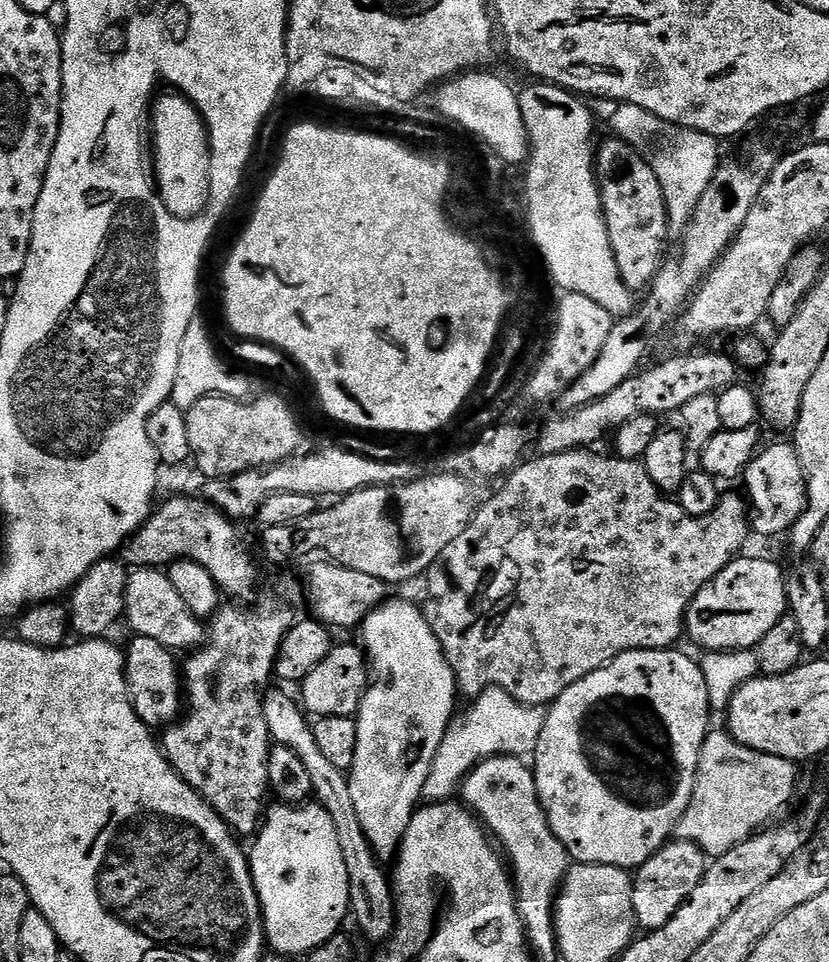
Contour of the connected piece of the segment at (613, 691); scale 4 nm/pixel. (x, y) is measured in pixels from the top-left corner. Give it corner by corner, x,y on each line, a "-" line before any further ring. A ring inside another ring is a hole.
646,650
641,652
623,652
614,657
603,668
586,674
574,686
570,686
557,700
553,700
547,709
542,726
542,734
538,738
538,746
534,753
534,771
538,798
544,807
546,818
550,822
550,830
554,830
555,840
566,846
569,857
577,864
605,864
625,870
641,868
660,848
673,839
678,822
692,801
696,785
696,771
702,754
704,739
708,737
708,687
699,663
682,653
680,650

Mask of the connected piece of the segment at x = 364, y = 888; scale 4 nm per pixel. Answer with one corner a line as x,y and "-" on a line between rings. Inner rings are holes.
265,691
263,693
268,735
276,744
294,750
294,754
302,758
302,766
306,766
310,774
310,786
315,803
323,806
326,814
330,814
334,822
334,830
338,830
338,847
342,849
342,858
346,861
346,874
350,882
348,907
351,919
353,921
356,919
356,924
366,939
387,941
392,934
392,929
396,927
396,897
392,895
389,873
380,869
383,868
381,861
376,859
376,853
373,852
362,830
362,822
358,822
348,776
318,751
318,742
314,742
309,717
298,703
297,697
293,696
287,696
284,692

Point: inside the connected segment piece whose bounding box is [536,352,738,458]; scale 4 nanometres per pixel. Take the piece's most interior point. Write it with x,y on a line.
666,387

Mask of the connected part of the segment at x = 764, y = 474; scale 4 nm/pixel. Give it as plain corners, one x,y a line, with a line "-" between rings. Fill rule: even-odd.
791,443
772,444
757,452
742,477
743,491
754,513
754,532
760,536
780,536
798,522
808,508
808,481
800,456

